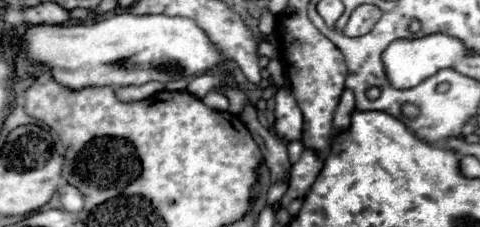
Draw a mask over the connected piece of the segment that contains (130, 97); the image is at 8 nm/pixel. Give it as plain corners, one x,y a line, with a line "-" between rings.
149,82
149,84
137,86
137,88
115,88
115,96
117,96
121,102
139,102
139,100
145,100
145,98
153,96
155,92
161,92
163,88
165,88
163,84

